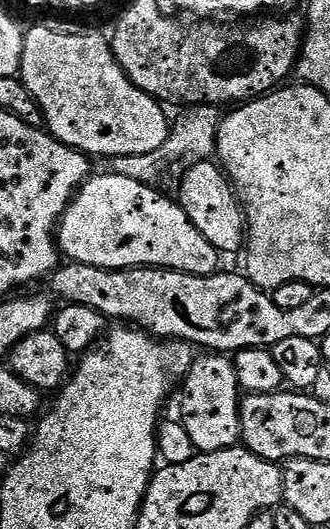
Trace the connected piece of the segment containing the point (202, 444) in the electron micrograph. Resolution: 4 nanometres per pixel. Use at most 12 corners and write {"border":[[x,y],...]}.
{"border":[[200,354],[182,383],[181,422],[196,452],[243,434],[234,362]]}

